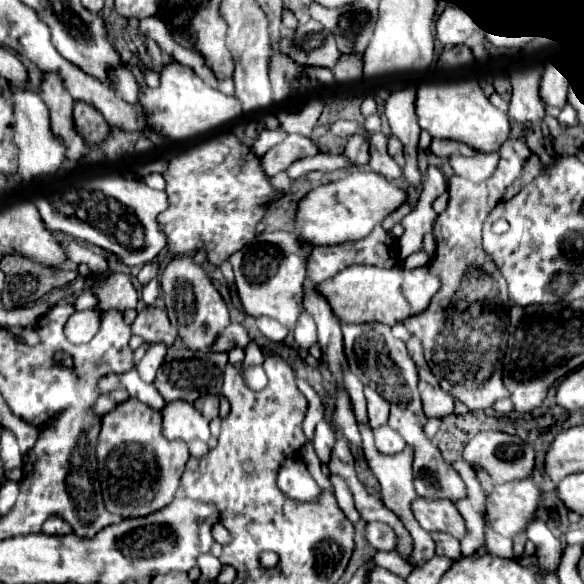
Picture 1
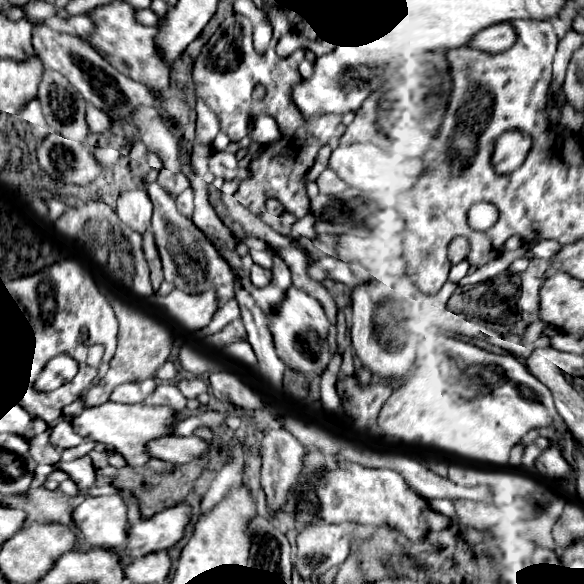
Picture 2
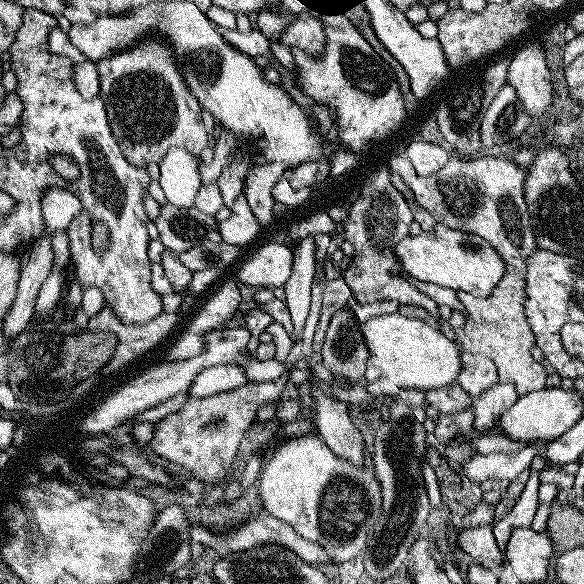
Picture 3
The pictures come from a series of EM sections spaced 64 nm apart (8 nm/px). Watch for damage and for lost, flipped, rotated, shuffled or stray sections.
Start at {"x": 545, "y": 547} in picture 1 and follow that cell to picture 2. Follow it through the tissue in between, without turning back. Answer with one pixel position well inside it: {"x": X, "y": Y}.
{"x": 13, "y": 40}

